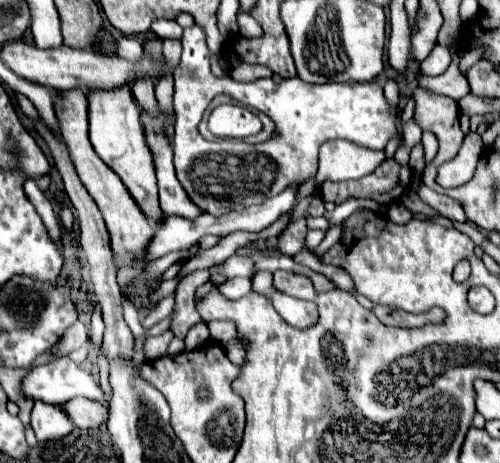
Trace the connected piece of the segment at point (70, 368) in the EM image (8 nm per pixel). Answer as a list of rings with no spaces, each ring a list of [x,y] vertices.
[[[66,356],[32,370],[22,382],[22,392],[34,400],[48,400],[50,404],[64,404],[76,396],[104,400],[104,390],[92,374],[78,368]]]

